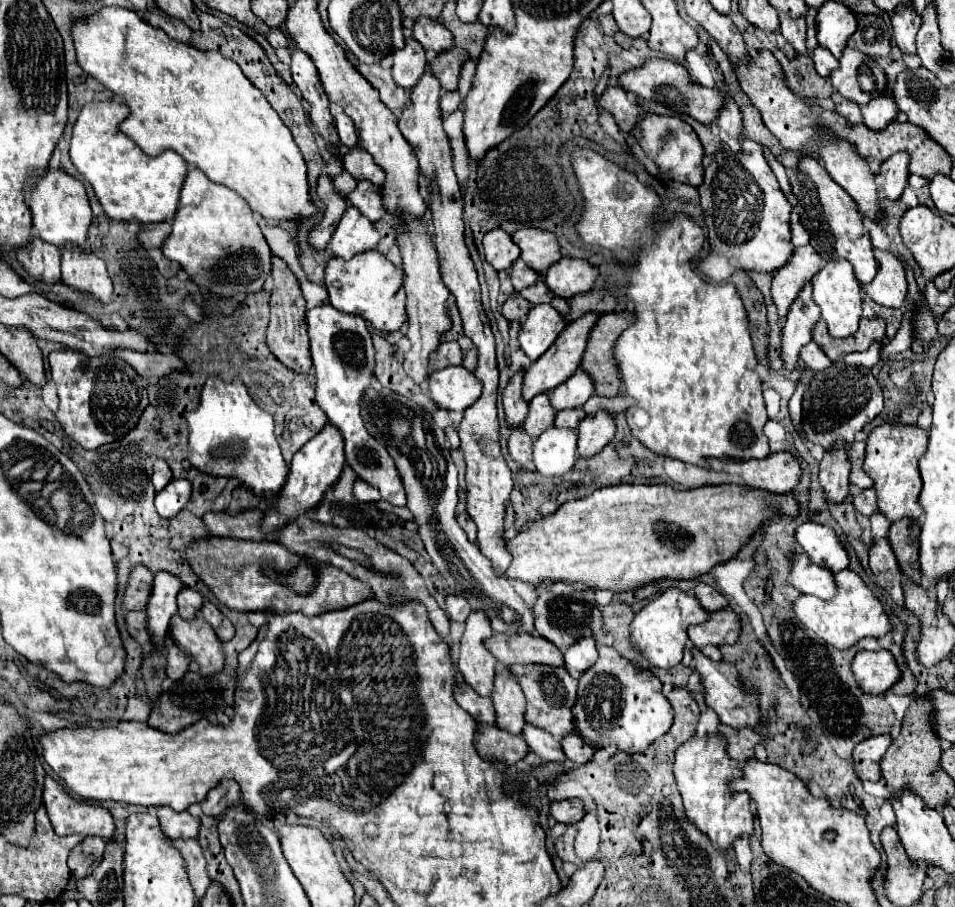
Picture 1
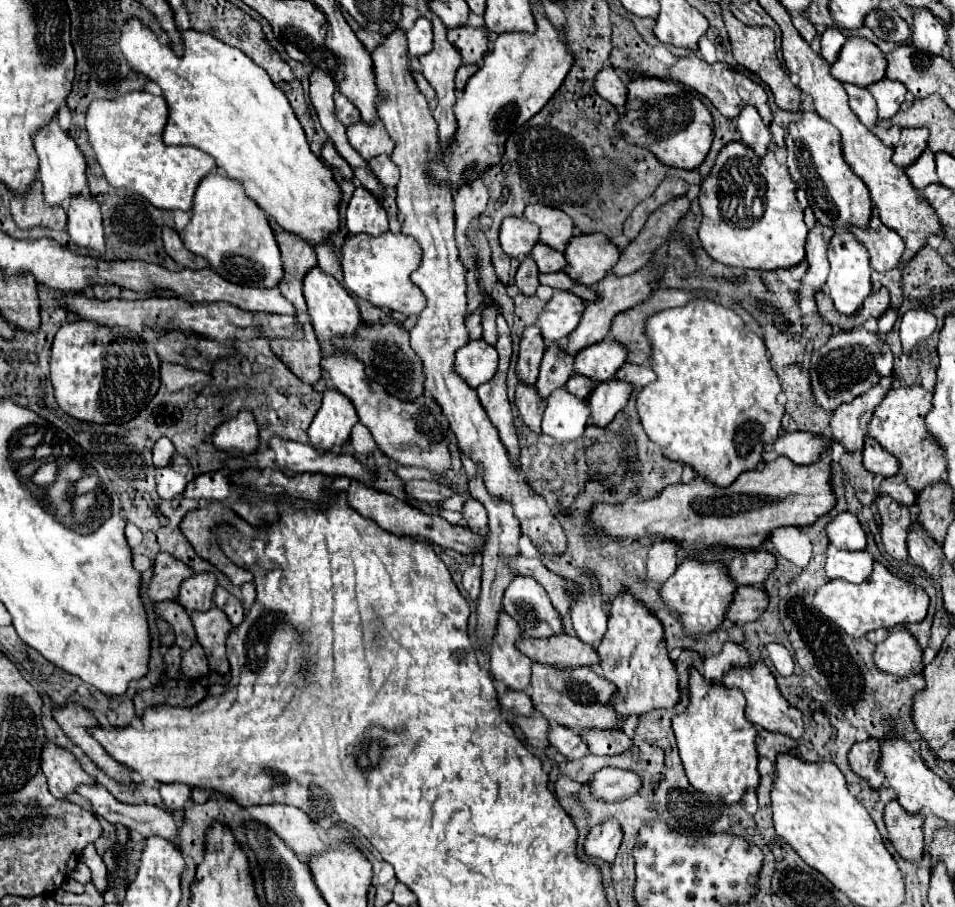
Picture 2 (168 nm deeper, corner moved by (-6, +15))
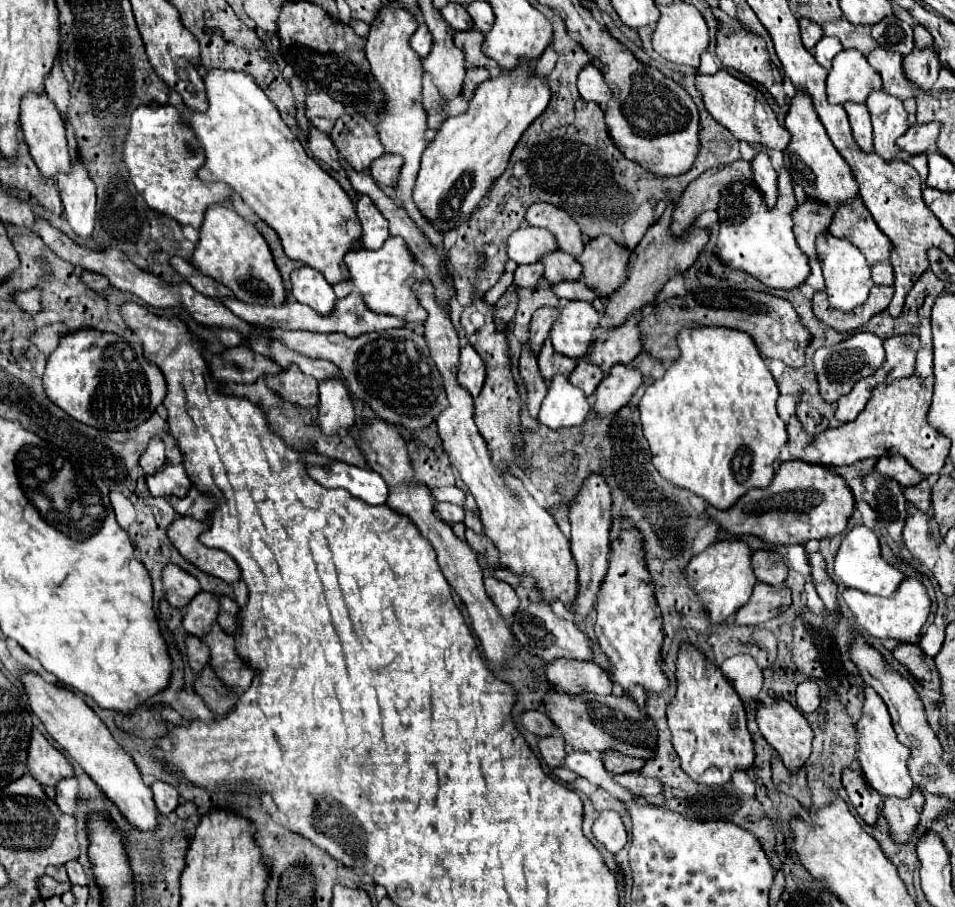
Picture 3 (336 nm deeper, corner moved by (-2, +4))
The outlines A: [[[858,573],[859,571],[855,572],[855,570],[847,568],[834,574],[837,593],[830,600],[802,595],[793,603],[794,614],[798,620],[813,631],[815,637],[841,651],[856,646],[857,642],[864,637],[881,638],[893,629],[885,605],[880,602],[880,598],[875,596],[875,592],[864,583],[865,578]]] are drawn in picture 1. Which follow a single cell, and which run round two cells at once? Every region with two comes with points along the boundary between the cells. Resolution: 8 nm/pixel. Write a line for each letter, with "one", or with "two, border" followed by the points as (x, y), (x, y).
A: one

